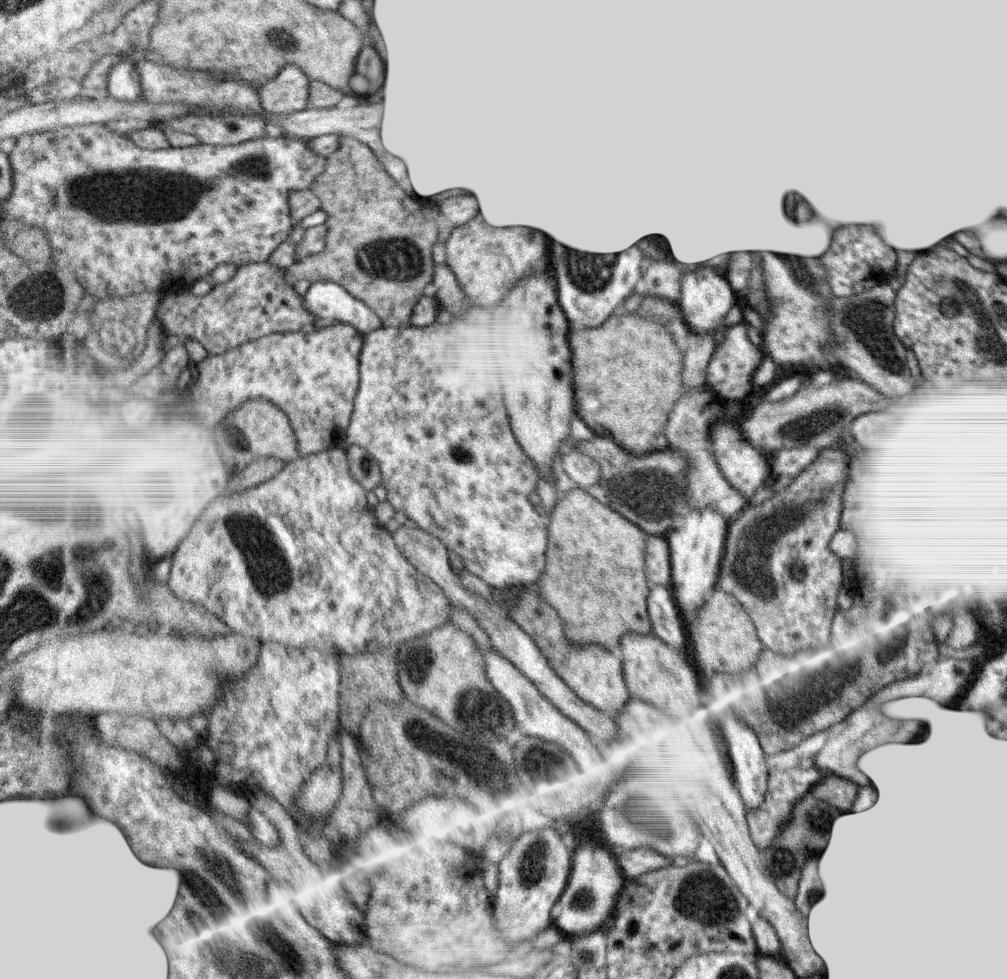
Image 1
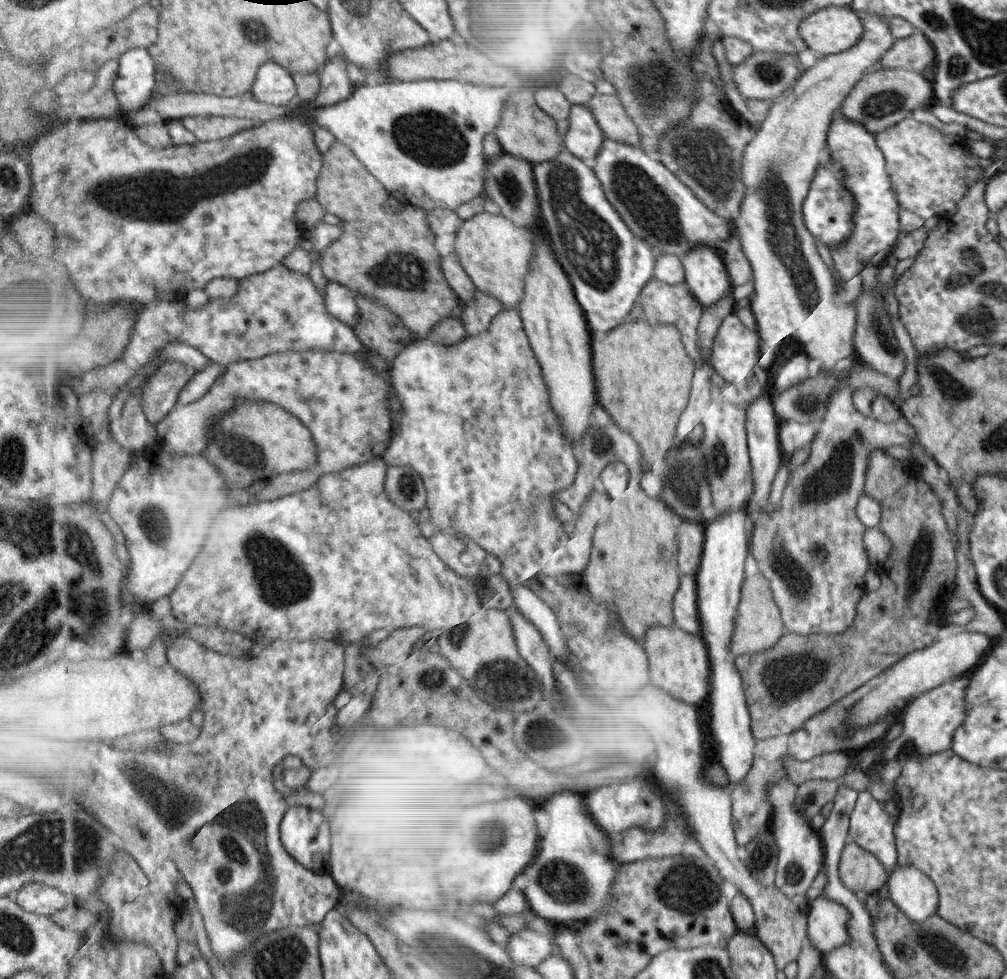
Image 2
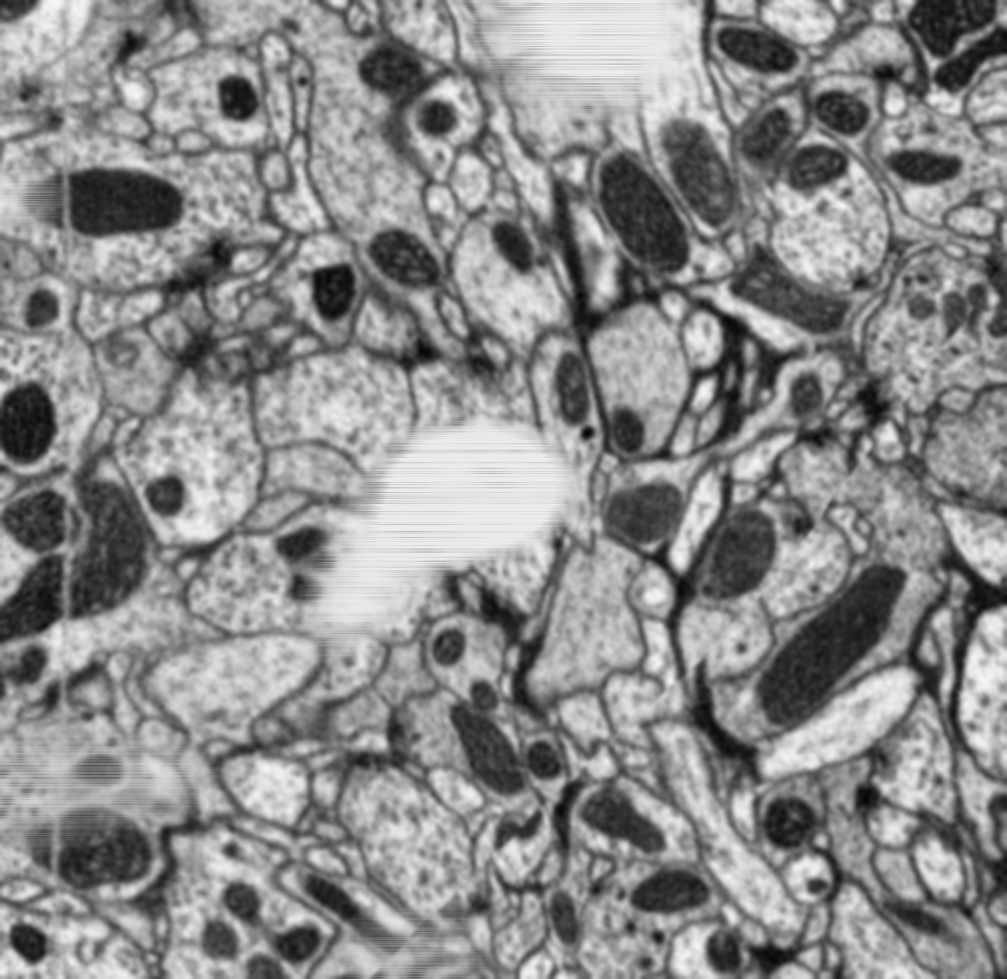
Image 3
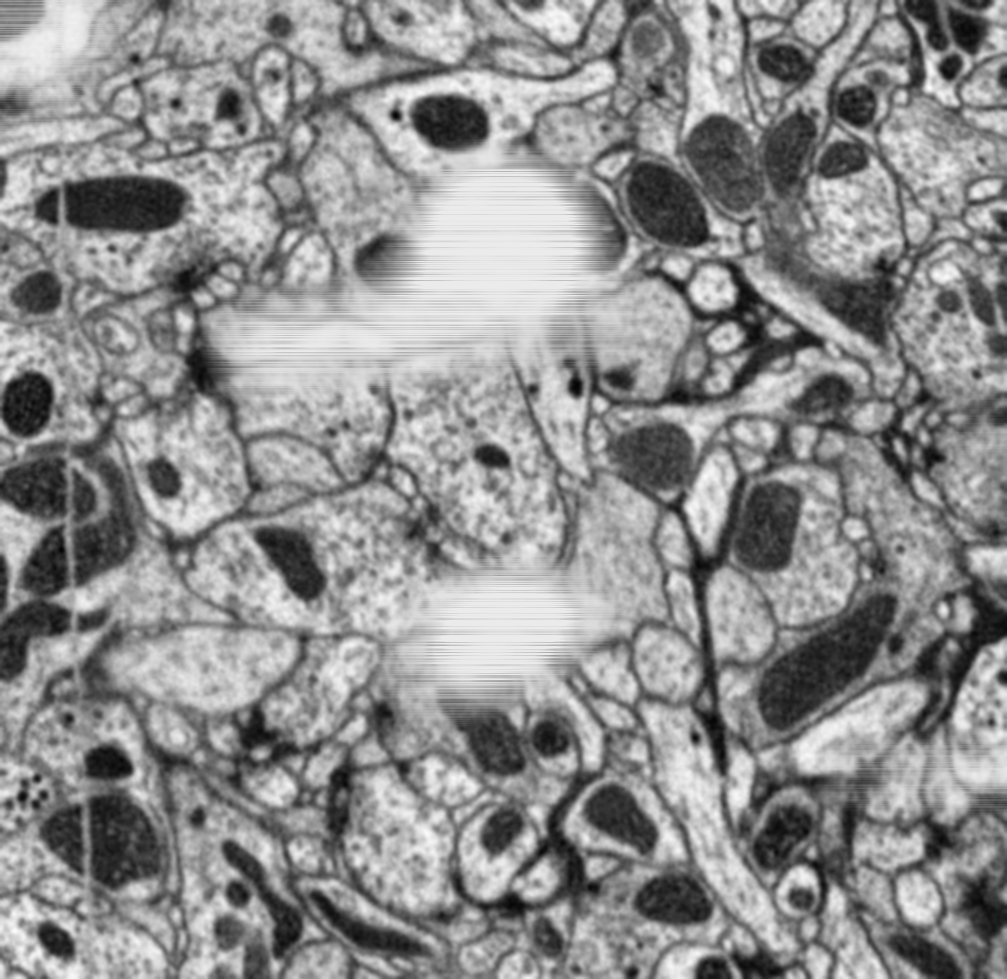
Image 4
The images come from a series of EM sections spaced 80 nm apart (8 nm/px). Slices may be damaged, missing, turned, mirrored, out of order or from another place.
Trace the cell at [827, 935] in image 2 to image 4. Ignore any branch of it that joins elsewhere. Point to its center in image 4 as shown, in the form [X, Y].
[818, 961]

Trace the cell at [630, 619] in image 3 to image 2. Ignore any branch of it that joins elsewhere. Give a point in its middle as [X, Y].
[637, 558]

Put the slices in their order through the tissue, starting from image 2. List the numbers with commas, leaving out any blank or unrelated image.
2, 1, 4, 3

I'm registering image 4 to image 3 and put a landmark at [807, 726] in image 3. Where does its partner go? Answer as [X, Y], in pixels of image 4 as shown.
[803, 740]

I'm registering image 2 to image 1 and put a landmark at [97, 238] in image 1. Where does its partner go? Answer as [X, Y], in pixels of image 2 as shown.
[95, 238]

